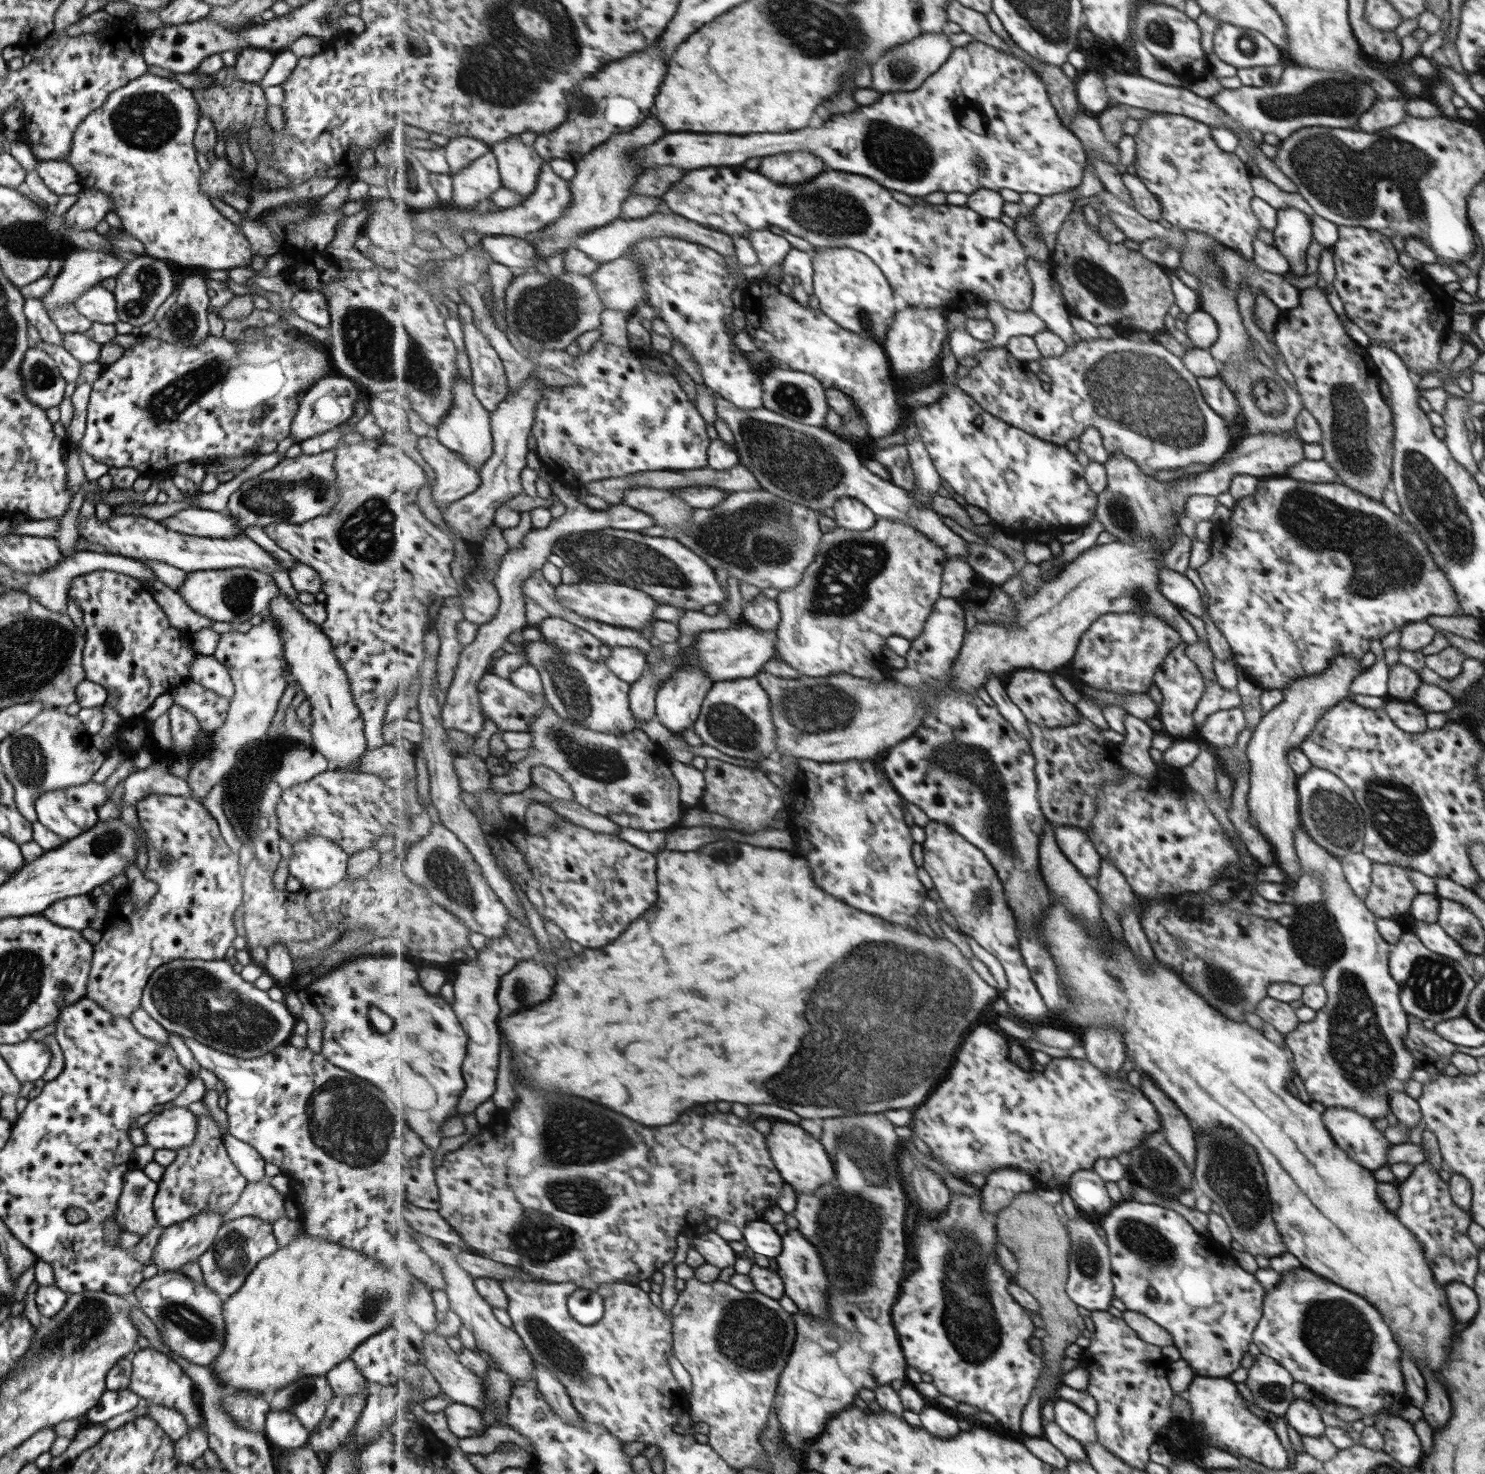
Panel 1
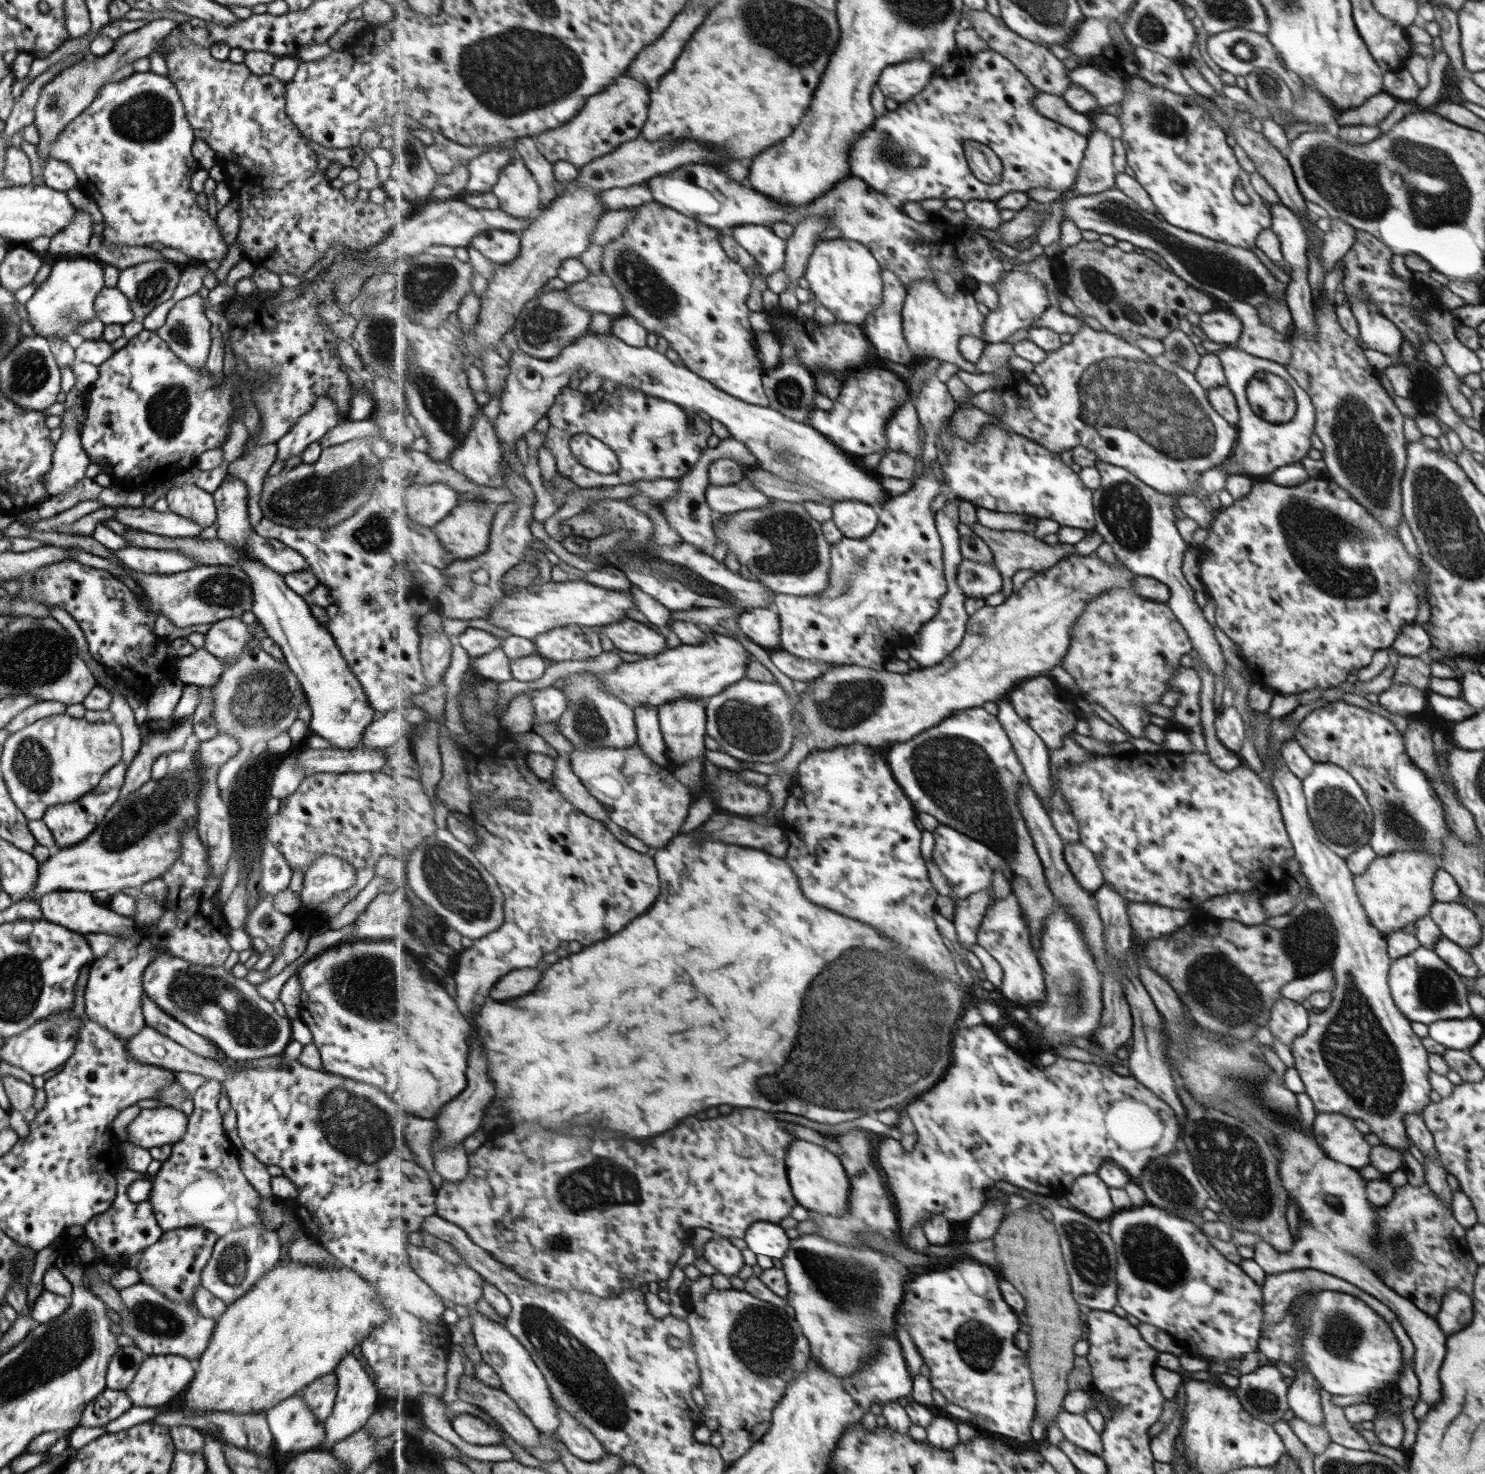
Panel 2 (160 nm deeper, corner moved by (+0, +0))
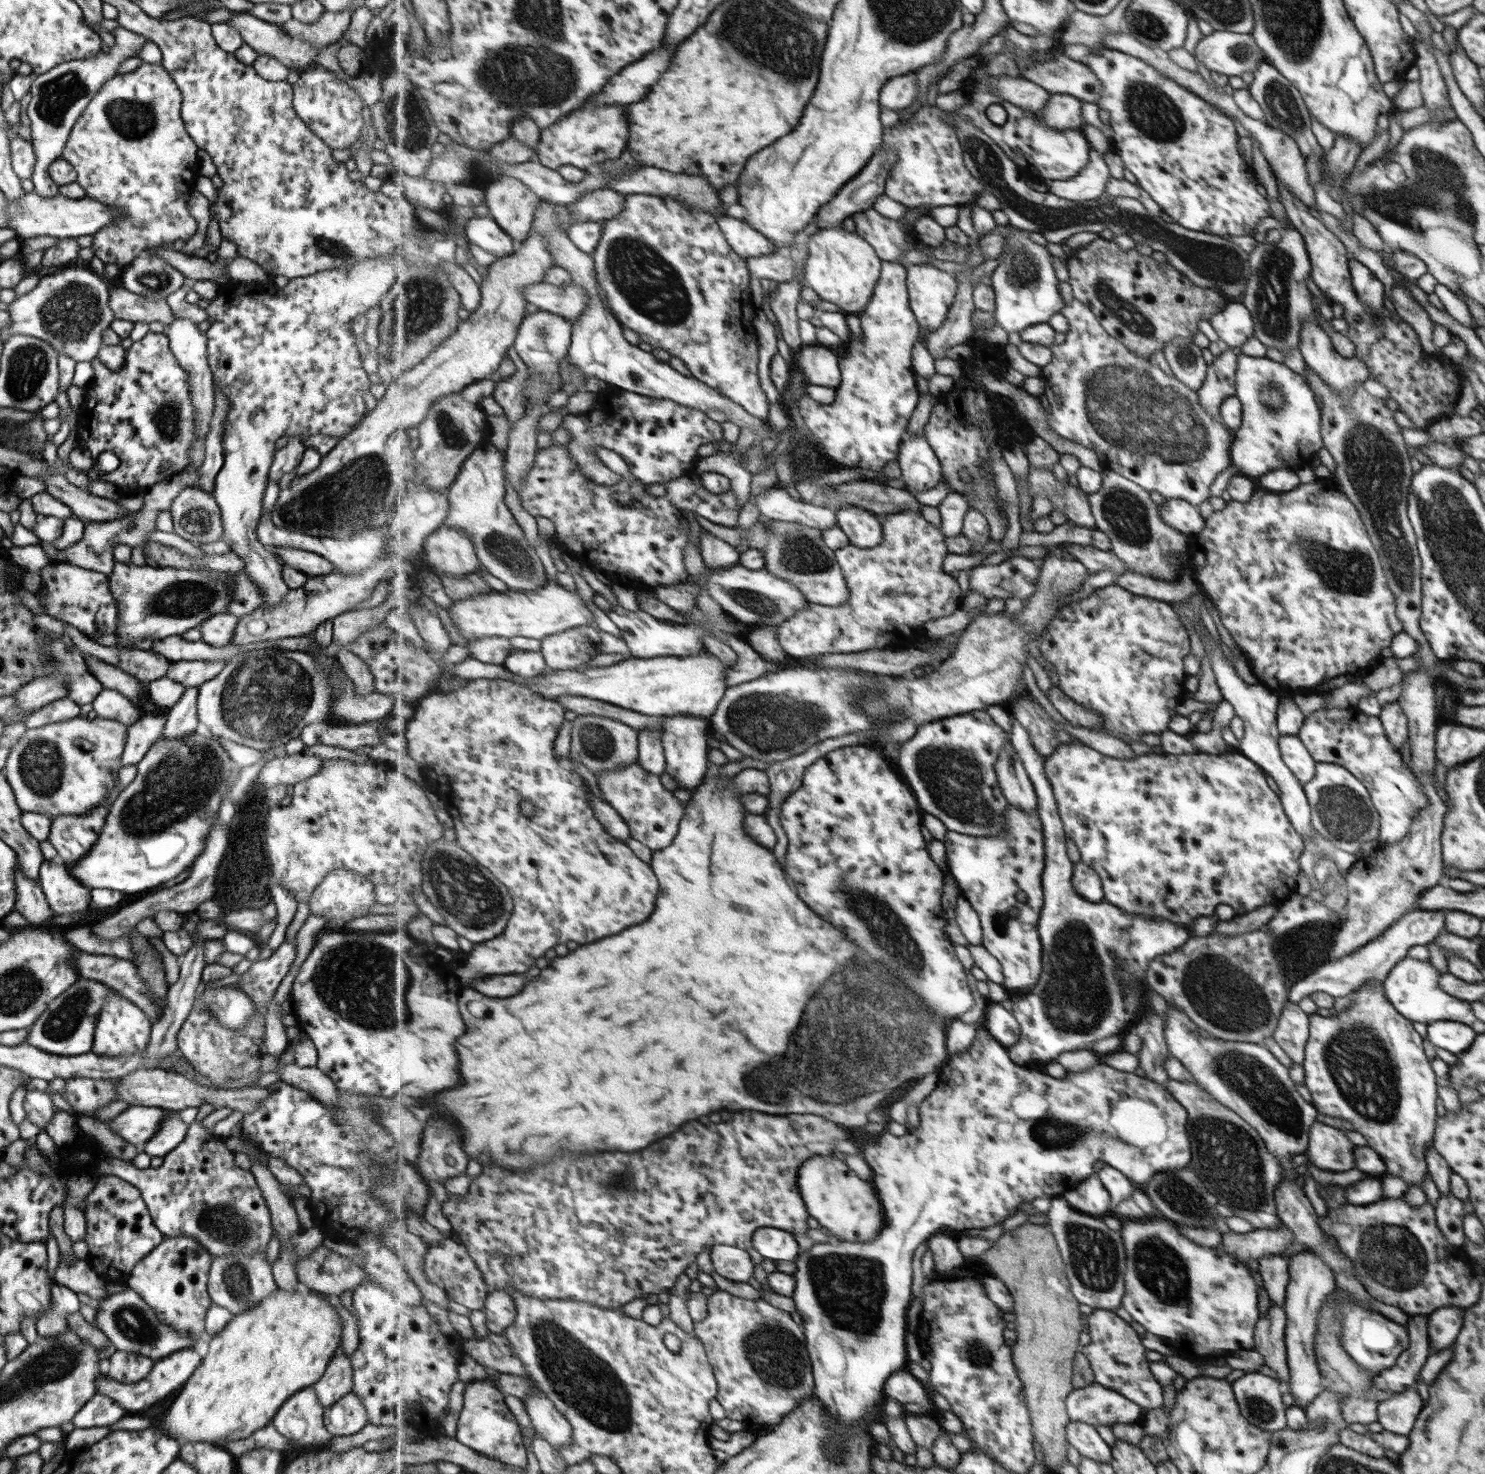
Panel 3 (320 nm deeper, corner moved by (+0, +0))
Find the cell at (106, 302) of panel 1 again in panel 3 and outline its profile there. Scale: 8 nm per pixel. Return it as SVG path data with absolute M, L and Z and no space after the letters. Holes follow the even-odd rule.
M111 286L108 289L108 307L112 310L113 320L127 320L133 323L161 323L167 330L173 316L165 301L165 297L154 299L144 297L122 286Z

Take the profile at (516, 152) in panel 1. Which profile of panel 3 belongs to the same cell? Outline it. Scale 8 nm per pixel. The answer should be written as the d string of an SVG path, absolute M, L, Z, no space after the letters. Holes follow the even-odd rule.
M498 176L498 180L493 181L486 188L486 193L484 211L490 211L490 216L518 245L527 240L534 226L537 207L543 202L542 198L535 195L535 192L531 191L523 181L509 176Z

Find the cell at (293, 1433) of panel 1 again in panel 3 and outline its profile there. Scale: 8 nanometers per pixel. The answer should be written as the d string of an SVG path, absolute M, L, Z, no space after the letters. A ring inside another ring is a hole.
M309 1386L291 1395L270 1420L275 1430L298 1447L321 1446L331 1437L322 1421L322 1410L314 1388Z

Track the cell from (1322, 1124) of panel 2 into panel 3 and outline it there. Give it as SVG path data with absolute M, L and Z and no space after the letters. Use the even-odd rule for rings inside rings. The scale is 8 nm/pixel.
M1315 1121L1308 1130L1308 1164L1319 1170L1343 1172L1355 1168L1355 1144L1341 1130Z

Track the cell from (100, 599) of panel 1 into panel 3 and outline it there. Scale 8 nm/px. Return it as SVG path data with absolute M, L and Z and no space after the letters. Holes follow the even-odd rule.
M66 563L48 564L38 570L40 589L38 605L44 609L45 615L59 619L81 631L87 638L95 642L101 635L114 634L117 618L117 603L109 593L106 576L97 572L81 569ZM39 594L44 598L39 598Z

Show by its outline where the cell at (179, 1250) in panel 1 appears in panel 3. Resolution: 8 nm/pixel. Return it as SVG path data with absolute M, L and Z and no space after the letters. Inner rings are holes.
M188 1236L163 1237L147 1256L133 1266L125 1286L141 1297L160 1322L198 1340L204 1332L205 1313L211 1303L206 1283L212 1257L203 1246Z

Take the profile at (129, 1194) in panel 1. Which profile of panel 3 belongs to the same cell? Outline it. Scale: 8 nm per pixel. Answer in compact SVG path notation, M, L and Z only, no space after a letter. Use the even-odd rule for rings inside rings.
M116 1176L95 1179L94 1187L84 1198L82 1213L86 1224L83 1241L88 1246L85 1260L105 1284L125 1284L133 1266L163 1239L153 1226L140 1192Z

